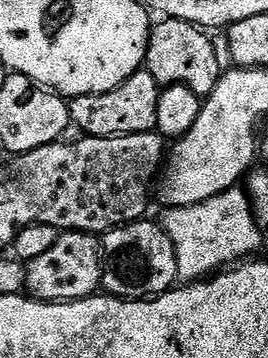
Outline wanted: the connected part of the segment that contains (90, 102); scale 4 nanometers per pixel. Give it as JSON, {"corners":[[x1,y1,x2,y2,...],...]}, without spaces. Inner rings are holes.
{"corners":[[140,70,136,74,132,74,132,78,125,80,120,86,116,86,116,90,108,90,104,94,96,94,95,96,73,97,69,101,71,125,75,129,79,128,82,131,79,133,86,136,99,136,100,138,153,132,158,127,158,123,156,122,156,106,158,105,159,91,160,86,156,82,156,78,152,78,150,72]]}

